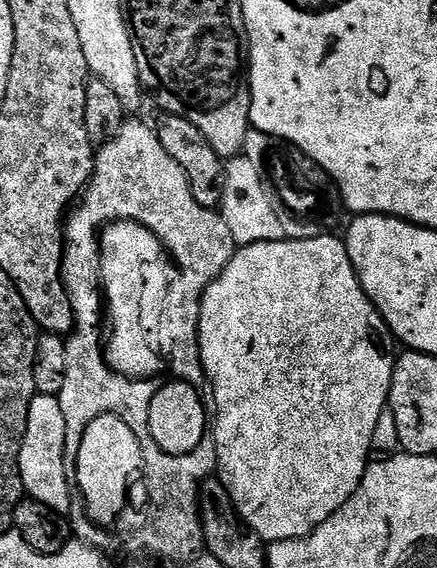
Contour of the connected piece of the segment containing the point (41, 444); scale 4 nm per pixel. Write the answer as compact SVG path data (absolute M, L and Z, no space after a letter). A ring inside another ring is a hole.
M45 393L39 394L30 403L30 415L26 423L26 435L20 452L20 478L24 484L24 492L31 500L50 507L56 513L71 514L73 486L70 483L70 470L64 466L66 451L66 419L62 419L62 407L59 396L51 397Z

